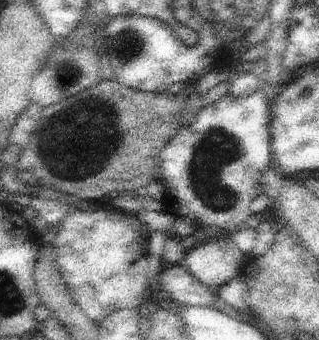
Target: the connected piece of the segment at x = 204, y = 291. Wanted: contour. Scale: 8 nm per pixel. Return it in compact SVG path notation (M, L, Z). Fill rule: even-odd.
M182 262L170 264L160 270L156 284L160 284L160 290L168 292L172 300L184 304L184 306L200 306L210 308L210 304L218 298L210 286L202 284L198 278L194 278Z

